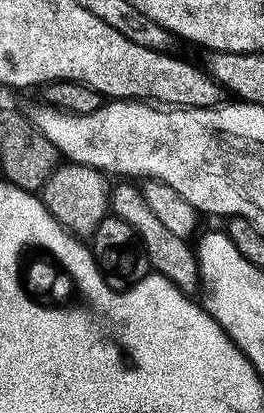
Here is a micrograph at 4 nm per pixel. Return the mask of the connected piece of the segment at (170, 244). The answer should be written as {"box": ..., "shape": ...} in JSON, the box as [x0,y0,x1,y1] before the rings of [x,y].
{"box":[111,181,201,296],"shape":[[[122,181],[111,190],[111,212],[117,219],[122,219],[132,225],[138,234],[139,242],[149,257],[151,268],[172,281],[182,292],[195,296],[201,288],[198,258],[191,244],[180,237],[175,237],[159,220],[156,213],[148,206],[141,188],[130,181]]]}

